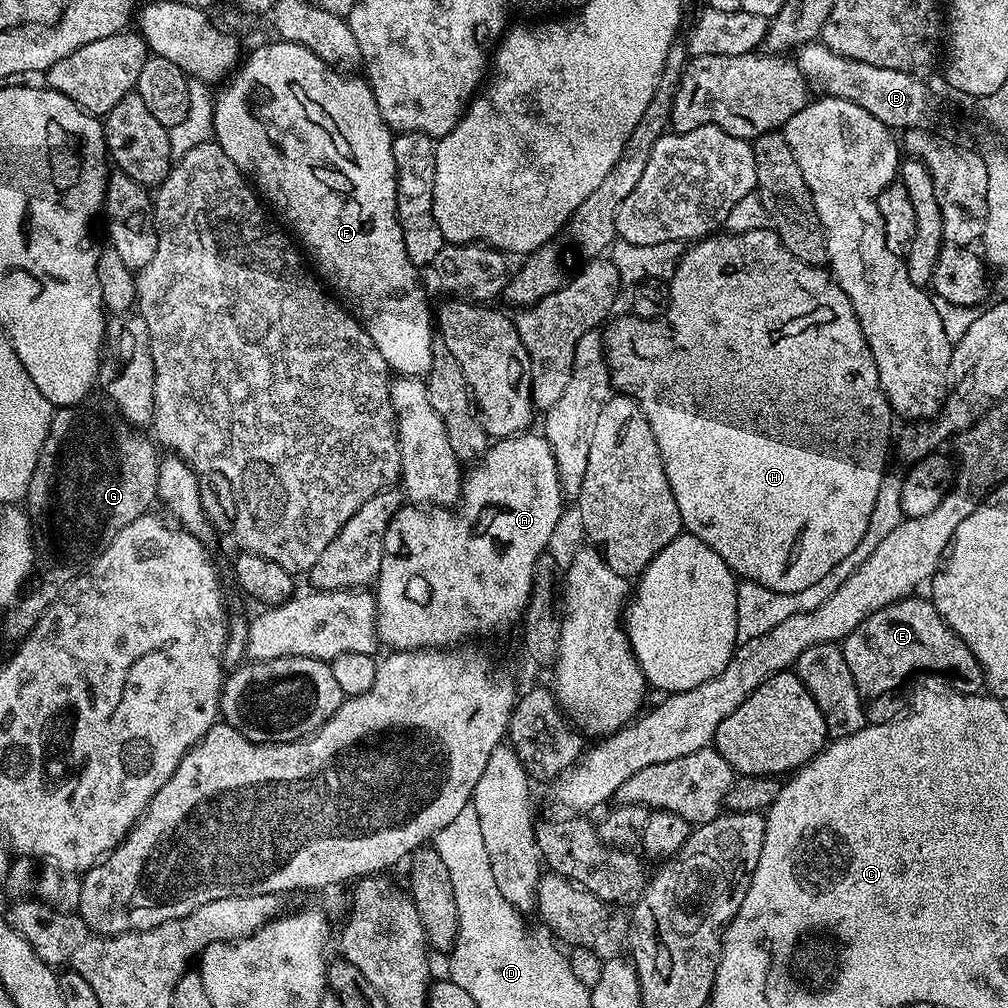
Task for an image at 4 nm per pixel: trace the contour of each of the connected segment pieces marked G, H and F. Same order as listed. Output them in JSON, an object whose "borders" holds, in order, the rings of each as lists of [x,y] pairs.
{"borders":[[[[104,398],[101,401],[101,404],[81,402],[60,406],[52,413],[48,437],[40,451],[38,466],[34,466],[34,478],[30,478],[26,511],[33,529],[38,530],[39,535],[41,532],[44,536],[64,536],[64,545],[60,548],[61,554],[64,555],[64,564],[58,565],[53,572],[46,573],[41,584],[33,583],[16,603],[3,613],[4,636],[12,640],[11,642],[28,636],[44,611],[54,602],[54,598],[58,598],[61,588],[80,575],[93,551],[92,544],[99,545],[101,542],[113,540],[123,528],[130,526],[130,522],[140,516],[149,515],[151,508],[148,507],[157,503],[156,491],[161,462],[161,457],[156,456],[157,445],[149,437],[148,441],[143,431],[134,430],[132,425],[126,423],[111,400]]],[[[765,226],[758,230],[739,234],[720,235],[713,234],[703,240],[695,241],[681,256],[676,268],[672,271],[670,283],[667,285],[668,306],[664,309],[662,318],[643,320],[641,316],[625,314],[625,316],[618,317],[616,321],[613,319],[603,329],[604,357],[608,363],[608,373],[612,375],[612,388],[619,395],[628,396],[634,402],[638,402],[642,414],[646,414],[646,422],[650,422],[650,430],[654,430],[654,442],[658,442],[658,450],[662,454],[666,482],[670,482],[670,490],[674,490],[674,502],[678,502],[678,514],[682,514],[683,531],[706,542],[706,546],[710,546],[710,550],[714,550],[714,554],[718,554],[718,558],[722,558],[722,562],[726,562],[726,566],[730,566],[730,570],[735,572],[741,581],[753,580],[755,584],[761,584],[770,590],[778,590],[779,592],[801,592],[814,586],[814,582],[818,582],[818,578],[826,578],[826,574],[830,574],[830,570],[834,570],[834,566],[838,566],[838,562],[842,562],[842,558],[846,558],[846,554],[850,554],[854,550],[854,546],[858,546],[862,534],[866,534],[866,525],[870,523],[870,513],[874,510],[874,501],[878,498],[878,486],[882,486],[882,478],[886,468],[884,447],[887,444],[889,447],[890,444],[888,431],[892,428],[894,413],[878,382],[878,366],[874,366],[874,358],[870,354],[870,346],[862,334],[862,326],[858,326],[854,306],[850,306],[850,298],[846,298],[846,294],[836,285],[831,275],[823,267],[807,264],[794,258],[794,254],[790,254],[790,250],[786,250],[786,246],[782,246],[778,234],[773,232],[771,227]]],[[[287,42],[275,43],[264,44],[261,48],[254,49],[249,56],[247,53],[239,67],[229,75],[226,83],[219,89],[221,92],[215,93],[213,106],[215,143],[220,144],[222,150],[226,150],[226,158],[230,158],[230,162],[234,162],[234,166],[238,166],[238,170],[244,173],[245,177],[254,185],[255,191],[269,205],[272,203],[276,207],[277,214],[284,219],[283,227],[291,233],[295,243],[303,249],[306,256],[306,251],[308,251],[307,259],[310,264],[310,259],[312,259],[311,267],[318,273],[319,279],[347,305],[352,315],[360,321],[366,334],[370,334],[374,346],[378,346],[378,354],[382,354],[389,369],[402,376],[423,378],[430,370],[434,339],[434,312],[433,309],[432,312],[428,309],[428,296],[424,293],[423,286],[416,284],[418,266],[414,262],[410,262],[410,258],[406,254],[406,242],[402,242],[402,226],[398,222],[396,213],[396,163],[392,149],[394,133],[382,118],[382,114],[378,110],[378,102],[374,102],[374,94],[367,79],[361,78],[359,75],[356,77],[356,74],[345,74],[339,67],[322,62],[322,58],[318,58],[318,54],[306,50],[306,46]]]]}

